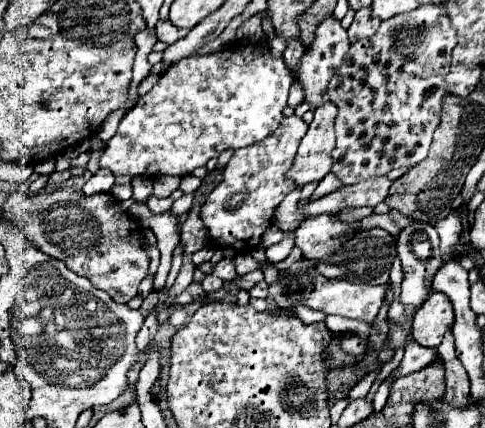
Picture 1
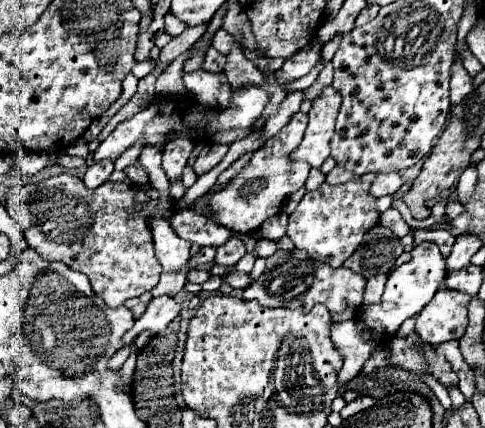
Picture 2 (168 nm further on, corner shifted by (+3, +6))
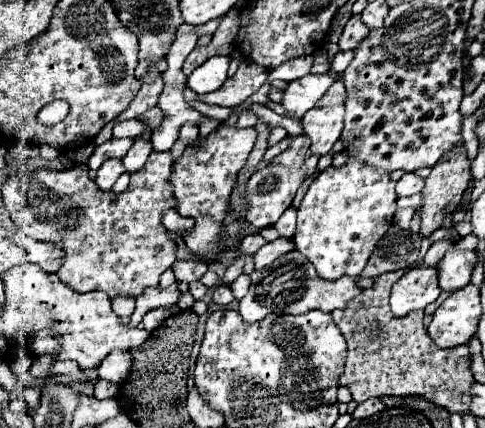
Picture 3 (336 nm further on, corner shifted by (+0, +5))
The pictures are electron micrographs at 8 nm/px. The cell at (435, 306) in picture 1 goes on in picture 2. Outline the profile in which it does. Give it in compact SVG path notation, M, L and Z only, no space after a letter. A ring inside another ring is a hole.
M440 289L418 315L416 331L420 339L430 345L460 339L468 327L468 303L466 293Z

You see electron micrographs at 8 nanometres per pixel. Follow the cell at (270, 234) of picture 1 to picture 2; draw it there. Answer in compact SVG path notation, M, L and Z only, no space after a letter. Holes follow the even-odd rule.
M280 211L278 215L266 219L260 227L264 239L272 239L272 241L278 241L280 237L286 235L286 227L288 227L288 215L284 211Z

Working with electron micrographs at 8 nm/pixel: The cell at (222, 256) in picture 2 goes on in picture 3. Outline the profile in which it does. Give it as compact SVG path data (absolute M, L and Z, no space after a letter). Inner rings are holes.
M245 236L237 248L237 254L255 254L261 246L265 244L265 240L261 236Z

